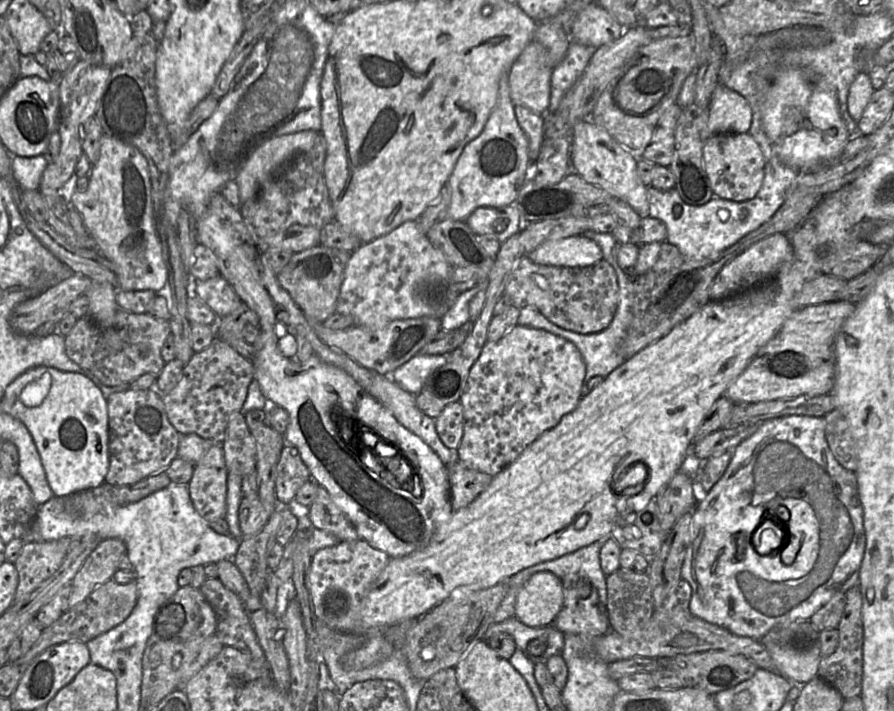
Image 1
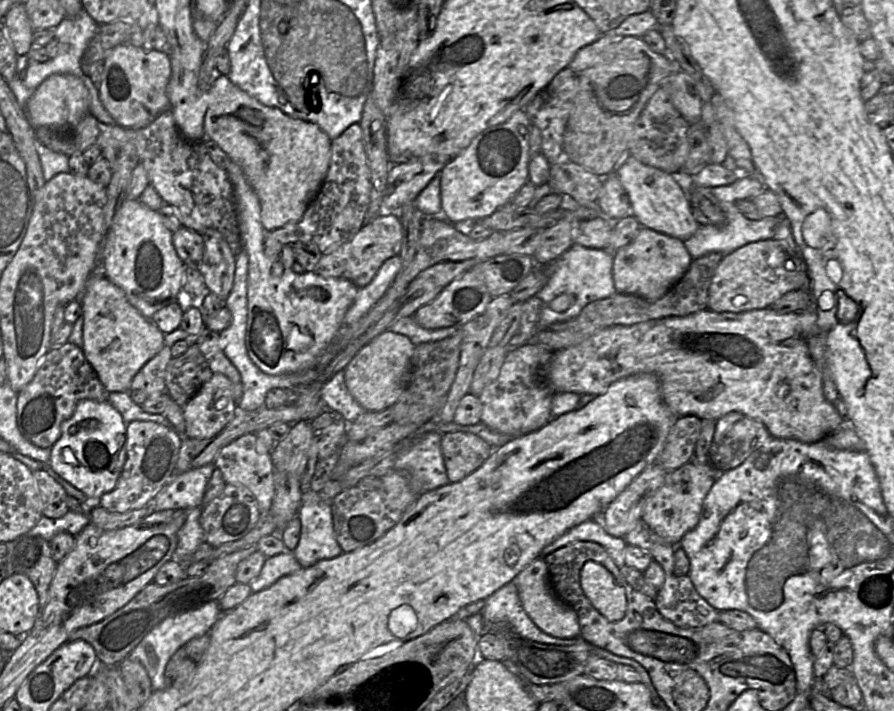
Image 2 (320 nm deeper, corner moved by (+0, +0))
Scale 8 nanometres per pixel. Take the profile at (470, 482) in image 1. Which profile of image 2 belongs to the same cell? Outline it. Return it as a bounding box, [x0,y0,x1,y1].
[442,431,497,483]

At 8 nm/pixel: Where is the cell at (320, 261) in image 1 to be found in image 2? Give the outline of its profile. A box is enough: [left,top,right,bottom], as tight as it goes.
[315,214,402,288]

